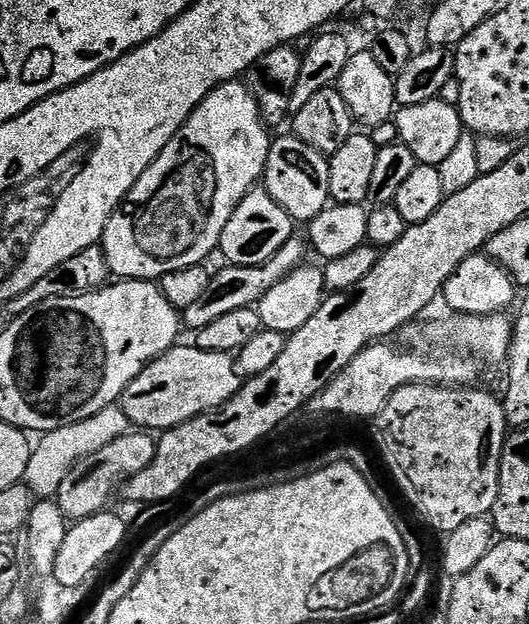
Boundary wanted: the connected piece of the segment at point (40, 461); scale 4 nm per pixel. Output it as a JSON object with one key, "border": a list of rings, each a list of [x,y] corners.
{"border":[[[117,404],[109,405],[104,411],[96,411],[88,419],[80,419],[80,423],[72,423],[68,427],[60,427],[51,433],[43,433],[31,448],[30,458],[24,484],[38,499],[57,498],[60,483],[74,470],[74,464],[86,457],[91,457],[100,447],[108,447],[112,439],[120,439],[131,432],[132,422]]]}

